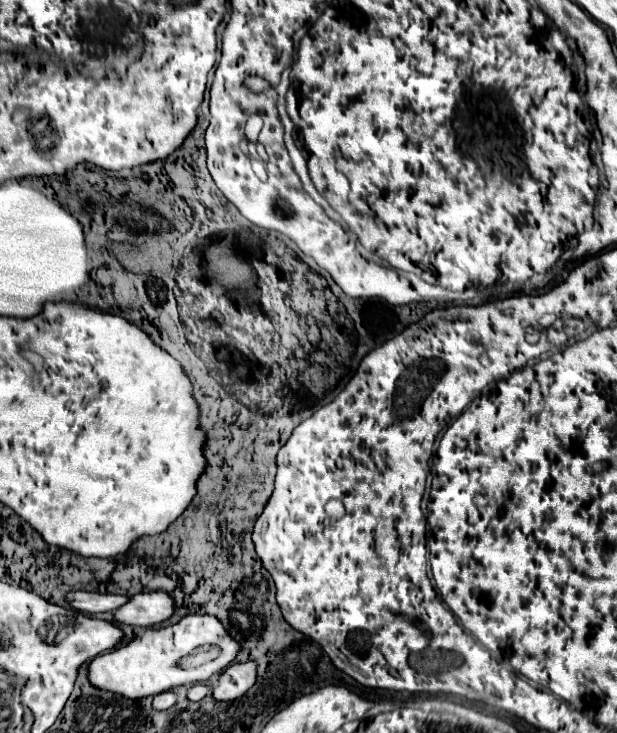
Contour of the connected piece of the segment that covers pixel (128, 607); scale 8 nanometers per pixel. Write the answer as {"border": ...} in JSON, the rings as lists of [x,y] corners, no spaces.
{"border":[[[146,592],[132,596],[124,606],[112,612],[116,624],[156,626],[164,622],[176,608],[176,602],[166,592]]]}

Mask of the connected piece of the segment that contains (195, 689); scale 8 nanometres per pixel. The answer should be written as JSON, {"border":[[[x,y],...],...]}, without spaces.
{"border":[[[194,684],[194,686],[190,686],[188,688],[188,692],[186,692],[186,698],[190,700],[190,702],[198,702],[198,700],[202,700],[204,696],[210,696],[210,686],[202,686],[202,684]]]}

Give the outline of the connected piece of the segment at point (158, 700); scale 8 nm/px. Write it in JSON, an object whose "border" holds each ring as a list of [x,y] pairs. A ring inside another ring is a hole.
{"border":[[[162,692],[162,694],[156,694],[156,696],[154,696],[152,708],[154,708],[154,710],[168,710],[174,702],[176,702],[176,696],[174,696],[172,692]]]}

